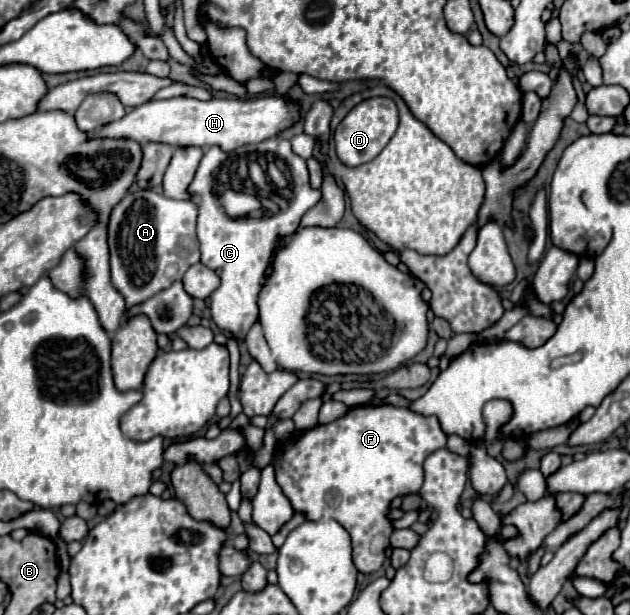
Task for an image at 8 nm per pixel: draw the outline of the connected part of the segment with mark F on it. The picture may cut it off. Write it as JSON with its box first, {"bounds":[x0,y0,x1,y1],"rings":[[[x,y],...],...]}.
{"bounds":[273,405,447,573],"rings":[[[361,405],[361,407],[351,407],[347,411],[345,417],[329,423],[329,425],[317,425],[315,429],[309,429],[309,431],[303,431],[299,437],[295,439],[289,439],[283,449],[281,449],[281,457],[273,463],[277,467],[277,483],[281,483],[281,489],[285,491],[285,495],[289,497],[289,501],[293,503],[293,509],[299,513],[305,513],[307,519],[311,521],[317,521],[317,519],[337,519],[351,535],[353,539],[353,561],[355,561],[355,567],[361,571],[361,573],[375,573],[377,569],[381,569],[383,561],[385,561],[385,549],[389,547],[389,535],[393,531],[391,527],[391,521],[387,517],[389,513],[389,503],[391,499],[395,499],[397,495],[407,495],[407,493],[417,493],[423,485],[423,461],[437,449],[445,447],[445,441],[447,441],[447,435],[441,431],[441,425],[437,423],[437,419],[433,417],[425,417],[425,415],[419,415],[419,413],[413,413],[409,411],[407,407],[393,407],[393,405],[381,405],[381,407],[373,407],[373,405]]]}

